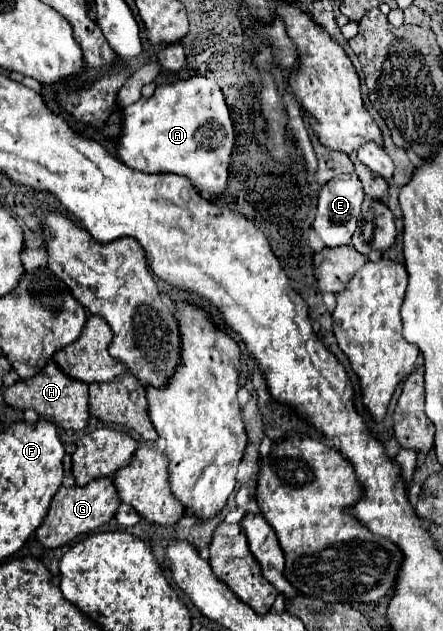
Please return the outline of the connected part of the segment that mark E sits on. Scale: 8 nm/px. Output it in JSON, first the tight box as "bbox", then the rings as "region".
{"bbox":[313,174,363,246],"region":[[[339,174],[331,182],[327,182],[319,194],[319,206],[317,206],[317,216],[313,222],[313,228],[321,236],[321,240],[327,246],[341,246],[349,244],[357,222],[361,218],[361,204],[363,204],[363,184],[357,174]]]}

